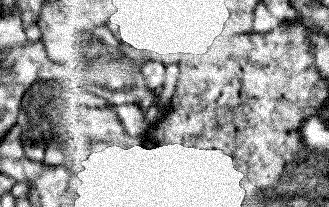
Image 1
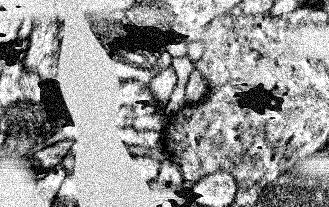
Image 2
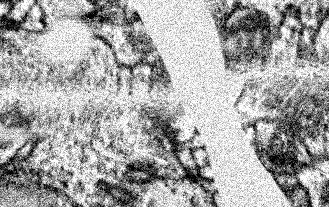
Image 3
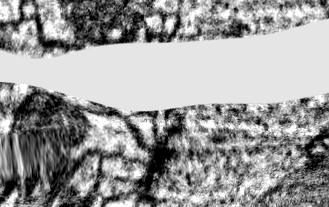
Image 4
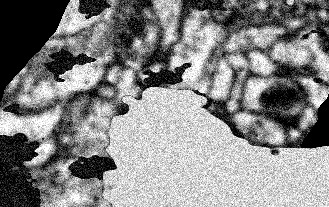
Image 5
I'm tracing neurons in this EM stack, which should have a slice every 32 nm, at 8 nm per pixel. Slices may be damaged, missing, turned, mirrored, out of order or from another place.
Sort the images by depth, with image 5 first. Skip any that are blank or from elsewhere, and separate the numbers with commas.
5, 2, 4, 1, 3

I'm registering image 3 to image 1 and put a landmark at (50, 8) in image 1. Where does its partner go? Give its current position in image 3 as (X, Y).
(292, 6)

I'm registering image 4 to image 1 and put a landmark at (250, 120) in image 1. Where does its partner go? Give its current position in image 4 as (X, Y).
(253, 137)

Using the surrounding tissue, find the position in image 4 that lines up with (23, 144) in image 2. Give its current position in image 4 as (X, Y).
(45, 170)

